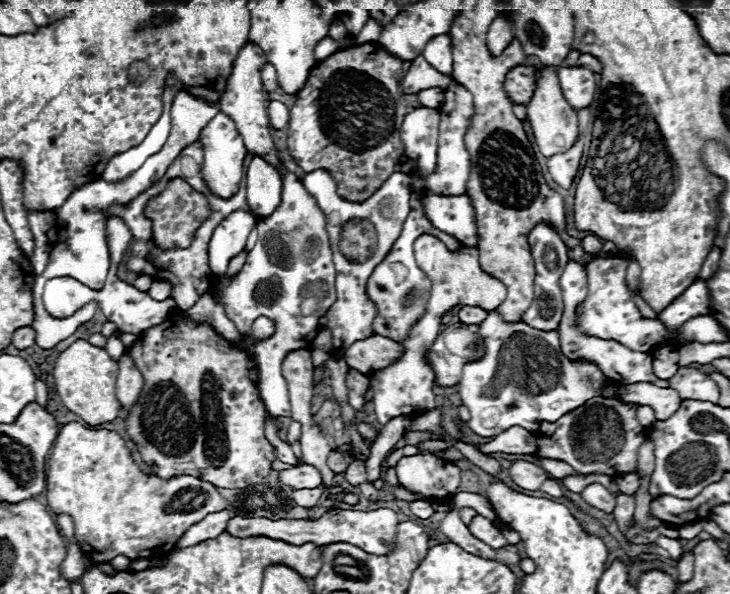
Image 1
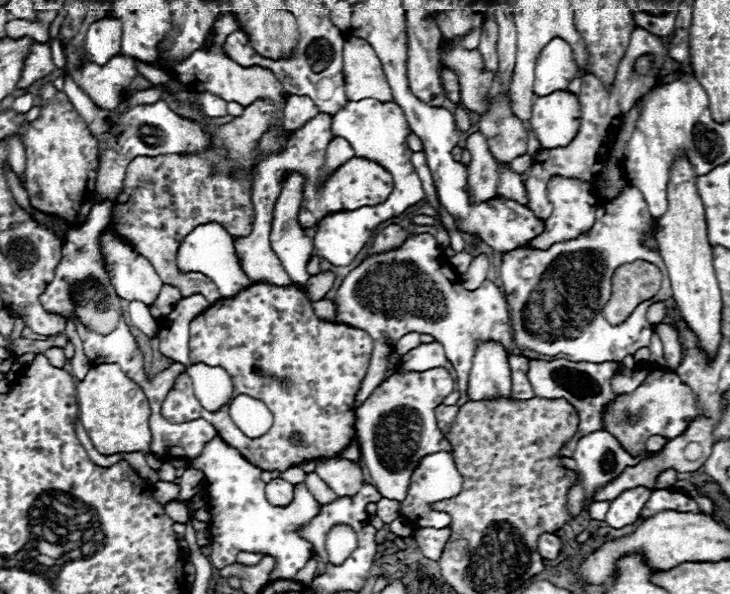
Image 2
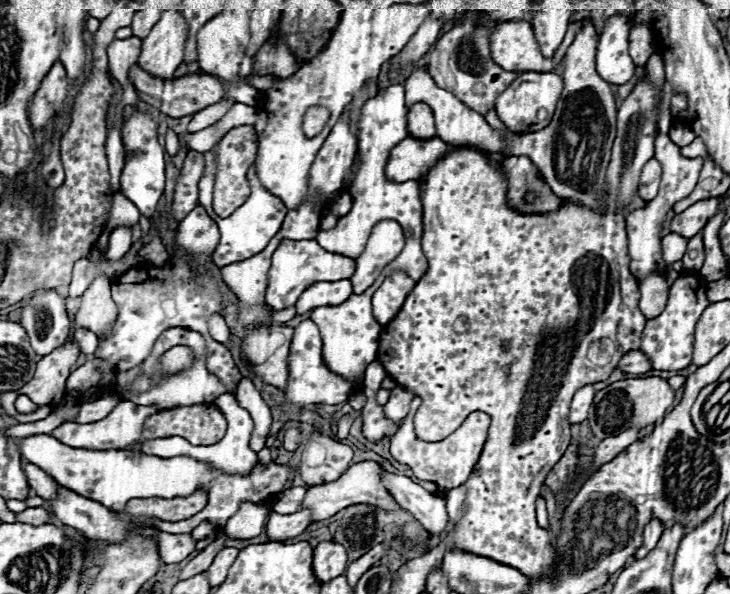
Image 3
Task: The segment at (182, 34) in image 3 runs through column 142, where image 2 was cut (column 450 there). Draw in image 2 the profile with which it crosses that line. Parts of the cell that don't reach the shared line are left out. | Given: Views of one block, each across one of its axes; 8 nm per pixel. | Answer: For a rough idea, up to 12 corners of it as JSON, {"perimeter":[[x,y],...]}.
{"perimeter":[[448,38],[440,64],[458,74],[460,102],[482,114],[492,76],[482,54]]}

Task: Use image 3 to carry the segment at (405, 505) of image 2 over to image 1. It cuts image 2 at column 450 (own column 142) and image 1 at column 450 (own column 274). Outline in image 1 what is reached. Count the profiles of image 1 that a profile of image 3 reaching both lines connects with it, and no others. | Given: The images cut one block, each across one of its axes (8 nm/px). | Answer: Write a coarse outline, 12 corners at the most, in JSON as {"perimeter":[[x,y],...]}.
{"perimeter":[[436,454],[404,456],[398,482],[426,498],[452,496],[460,468]]}

